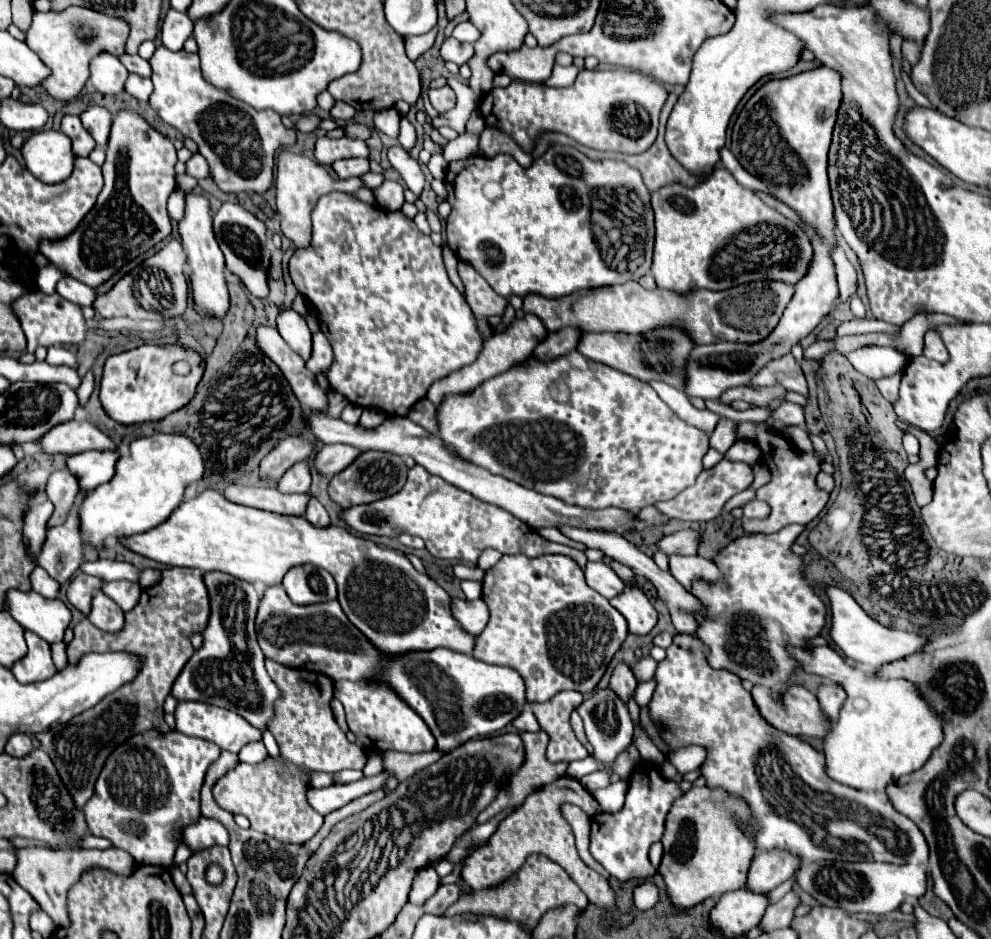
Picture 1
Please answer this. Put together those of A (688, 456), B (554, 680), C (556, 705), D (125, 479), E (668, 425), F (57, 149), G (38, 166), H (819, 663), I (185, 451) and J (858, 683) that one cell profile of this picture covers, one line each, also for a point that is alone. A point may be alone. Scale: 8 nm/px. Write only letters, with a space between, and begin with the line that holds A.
A E
B
C
D I
F G
H J

